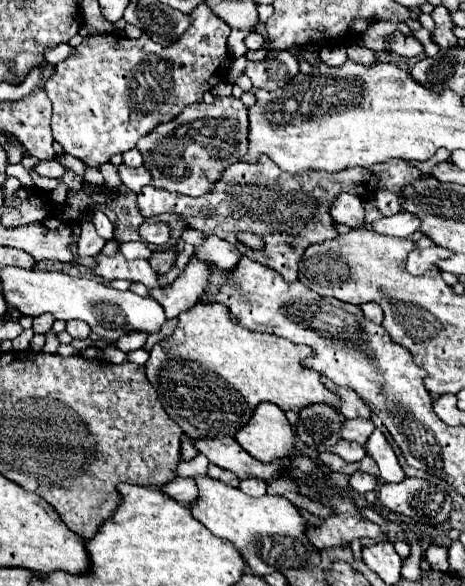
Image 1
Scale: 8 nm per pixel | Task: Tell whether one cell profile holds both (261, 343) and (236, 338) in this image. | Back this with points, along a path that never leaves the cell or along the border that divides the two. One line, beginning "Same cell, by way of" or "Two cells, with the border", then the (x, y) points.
Same cell, by way of (247, 343)

